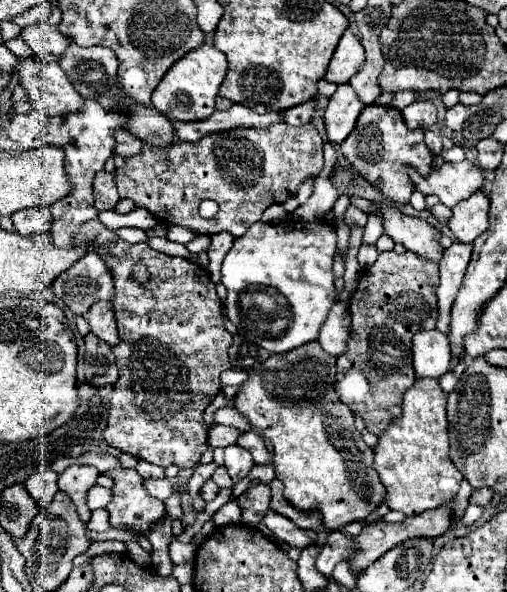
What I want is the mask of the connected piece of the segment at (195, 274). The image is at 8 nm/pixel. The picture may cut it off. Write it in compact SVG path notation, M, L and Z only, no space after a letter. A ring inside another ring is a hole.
M114 240L102 244L106 256L100 254L112 268L112 278L116 284L114 312L120 332L120 344L112 348L120 376L112 392L112 408L108 426L104 430L104 440L122 450L124 454L136 456L140 460L168 468L170 464L178 468L194 468L204 450L208 450L208 426L204 422L204 410L212 402L210 386L214 386L214 396L220 390L220 372L230 368L228 348L232 344L232 334L224 328L220 316L220 300L216 294L216 284L210 280L208 270L184 258L170 258L158 250L152 250L146 242L128 244L124 240ZM144 262L150 270L150 280L138 284L132 280L132 266Z

